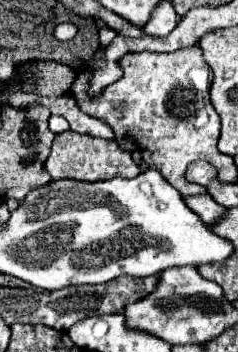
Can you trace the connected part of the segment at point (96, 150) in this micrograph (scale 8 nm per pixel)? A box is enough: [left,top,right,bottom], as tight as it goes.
[46,132,140,182]

